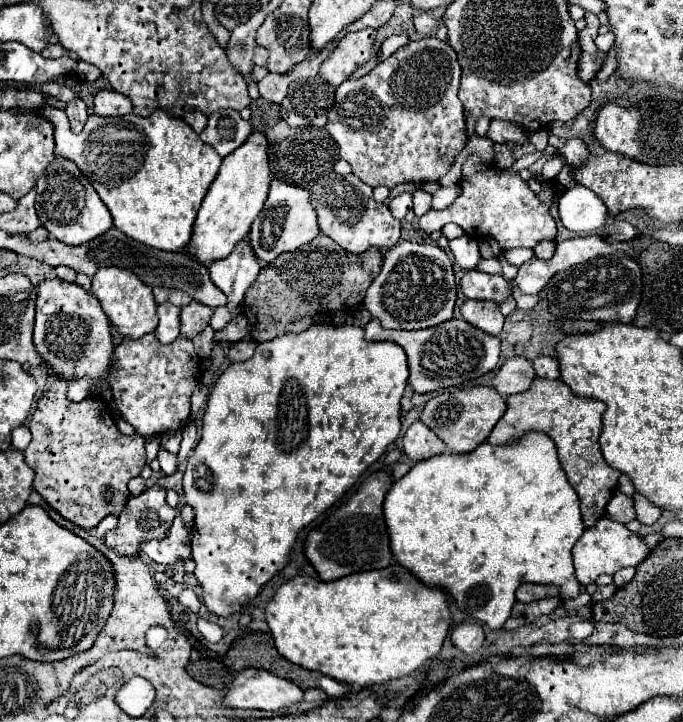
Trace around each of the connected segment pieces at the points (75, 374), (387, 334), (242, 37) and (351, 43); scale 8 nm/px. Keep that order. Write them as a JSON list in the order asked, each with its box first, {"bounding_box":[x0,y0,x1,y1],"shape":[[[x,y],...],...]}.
[{"bounding_box":[33,279,113,381],"shape":[[[45,279],[37,285],[37,315],[35,315],[35,333],[33,343],[47,365],[47,371],[51,375],[59,375],[65,381],[77,381],[77,379],[89,379],[89,381],[107,381],[109,373],[113,371],[113,335],[111,335],[111,323],[105,315],[99,301],[85,289],[81,289],[75,283],[65,283],[61,279]]]},{"bounding_box":[364,319,501,393],"shape":[[[372,319],[364,327],[364,334],[368,341],[393,341],[405,349],[411,371],[409,385],[415,393],[429,393],[461,385],[469,379],[493,371],[499,363],[499,349],[501,349],[499,337],[491,337],[463,319],[451,319],[437,327],[411,331],[385,329],[377,323],[377,319]]]},{"bounding_box":[227,3,275,99],"shape":[[[269,3],[265,7],[261,7],[247,23],[243,25],[237,25],[233,31],[231,31],[231,39],[227,43],[227,57],[231,61],[231,65],[247,79],[247,87],[249,87],[249,97],[251,99],[257,99],[259,97],[259,89],[257,89],[257,83],[253,81],[253,55],[255,55],[255,49],[257,49],[257,43],[255,43],[255,35],[257,35],[257,29],[261,25],[261,21],[273,11],[275,7]]]},{"bounding_box":[319,29,375,87],"shape":[[[363,29],[357,33],[347,33],[337,41],[333,53],[321,63],[319,77],[323,77],[333,87],[339,87],[357,67],[369,61],[373,55],[375,29]]]}]

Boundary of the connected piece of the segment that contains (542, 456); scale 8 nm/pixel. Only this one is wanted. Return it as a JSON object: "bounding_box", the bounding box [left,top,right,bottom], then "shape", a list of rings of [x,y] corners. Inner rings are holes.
{"bounding_box":[385,431,585,629],"shape":[[[531,431],[511,445],[491,445],[485,441],[465,455],[443,453],[415,463],[387,493],[385,517],[397,561],[427,585],[447,589],[467,615],[487,623],[491,629],[501,629],[503,623],[505,629],[533,623],[537,617],[551,613],[561,599],[573,599],[581,593],[571,559],[571,549],[585,531],[579,497],[559,465],[555,443],[541,431]],[[525,581],[553,585],[559,589],[561,599],[515,603],[515,589]]]}

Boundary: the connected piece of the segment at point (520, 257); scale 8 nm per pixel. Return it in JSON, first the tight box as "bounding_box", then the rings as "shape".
{"bounding_box":[503,249,533,265],"shape":[[[511,249],[511,251],[503,251],[503,255],[505,255],[505,259],[509,261],[509,263],[513,263],[513,265],[523,265],[525,261],[529,261],[529,259],[533,259],[533,249]]]}

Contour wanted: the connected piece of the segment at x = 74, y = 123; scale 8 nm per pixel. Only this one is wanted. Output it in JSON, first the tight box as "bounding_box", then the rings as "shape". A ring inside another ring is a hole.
{"bounding_box":[65,99,89,133],"shape":[[[79,99],[79,101],[73,101],[73,103],[67,103],[65,108],[66,115],[70,122],[71,131],[73,133],[81,133],[89,113],[87,113],[87,105]]]}

